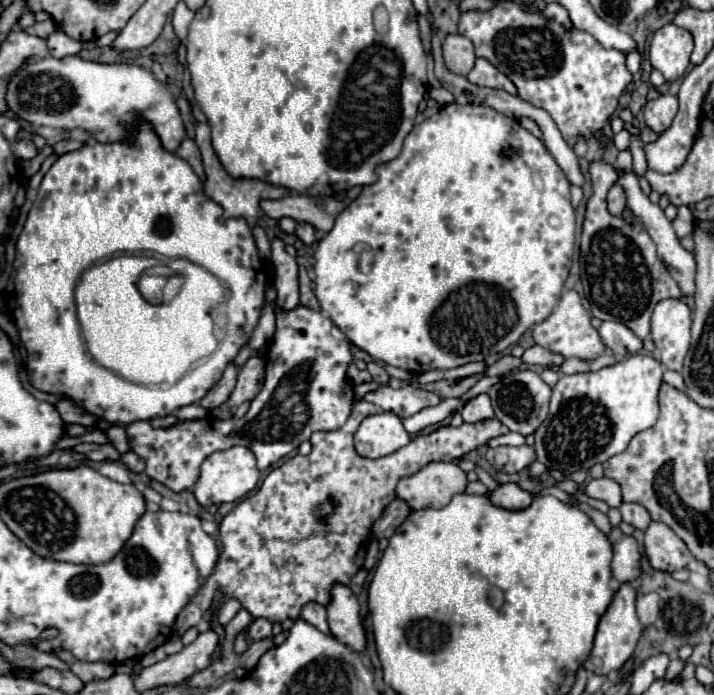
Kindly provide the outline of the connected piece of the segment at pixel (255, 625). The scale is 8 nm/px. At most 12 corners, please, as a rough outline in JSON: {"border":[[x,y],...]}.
{"border":[[253,619],[249,637],[253,641],[271,635],[269,619]]}

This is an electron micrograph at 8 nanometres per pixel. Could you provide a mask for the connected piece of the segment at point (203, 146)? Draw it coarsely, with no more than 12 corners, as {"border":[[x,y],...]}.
{"border":[[207,123],[197,125],[205,195],[229,217],[257,223],[261,199],[291,191],[259,179],[233,179],[221,165]]}

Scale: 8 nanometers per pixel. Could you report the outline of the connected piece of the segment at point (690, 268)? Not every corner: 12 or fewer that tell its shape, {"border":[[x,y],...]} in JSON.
{"border":[[619,173],[627,211],[657,245],[683,295],[695,291],[697,263],[685,251],[635,173]]}

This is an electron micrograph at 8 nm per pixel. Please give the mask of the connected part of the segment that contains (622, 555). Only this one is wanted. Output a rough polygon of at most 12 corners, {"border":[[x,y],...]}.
{"border":[[613,527],[613,577],[619,583],[641,575],[635,537]]}

